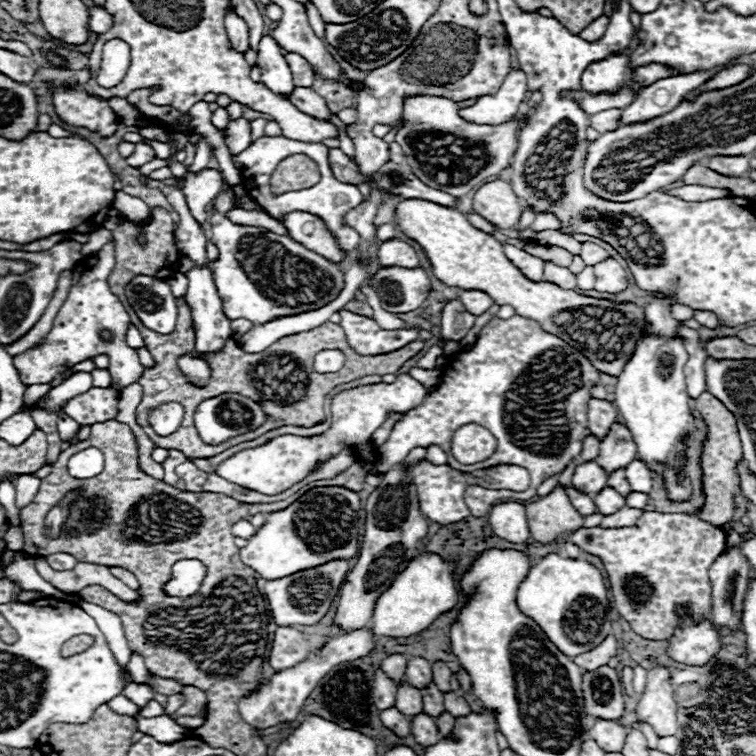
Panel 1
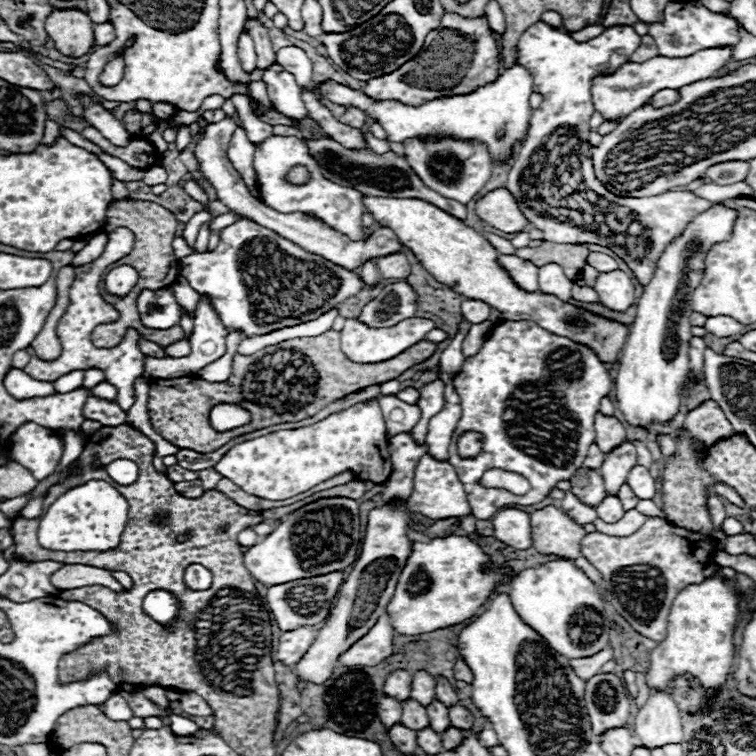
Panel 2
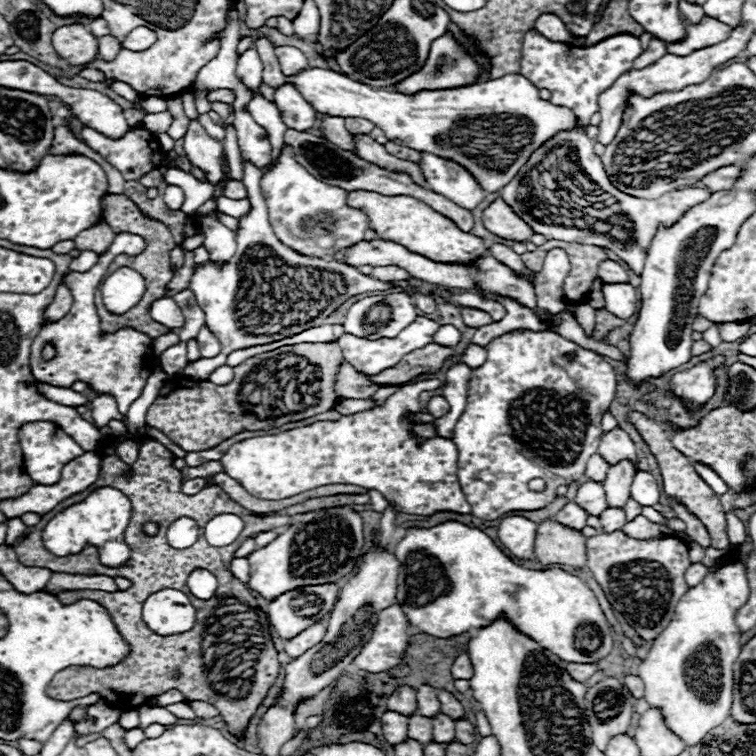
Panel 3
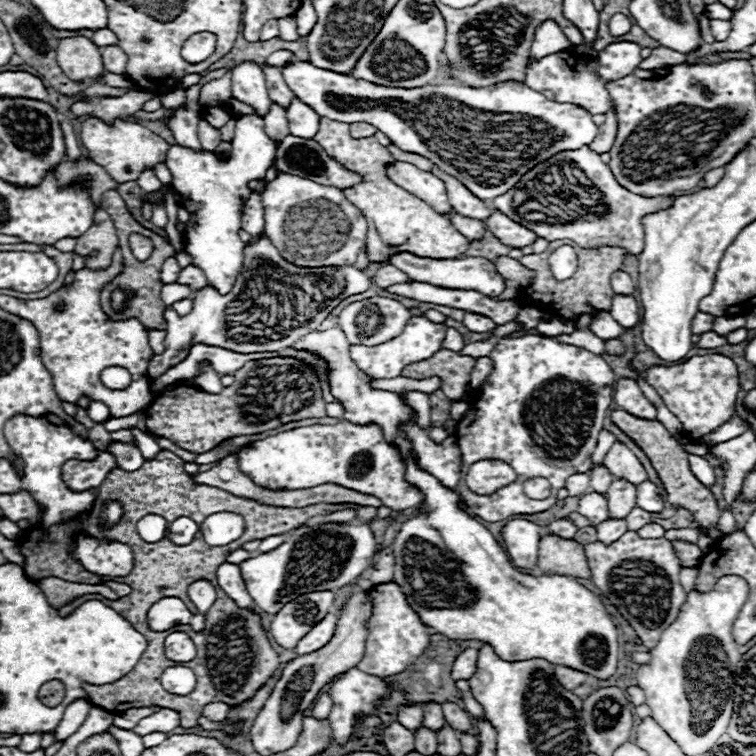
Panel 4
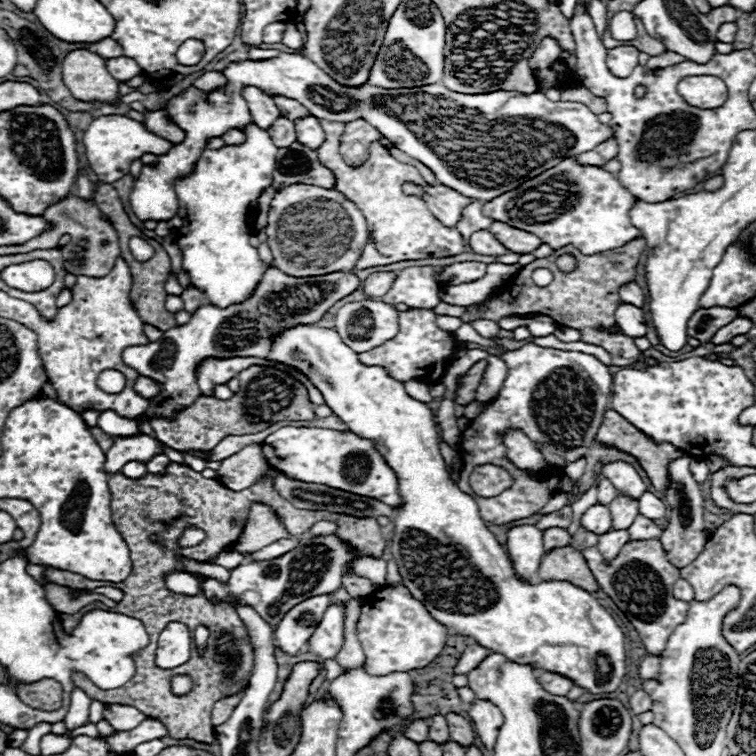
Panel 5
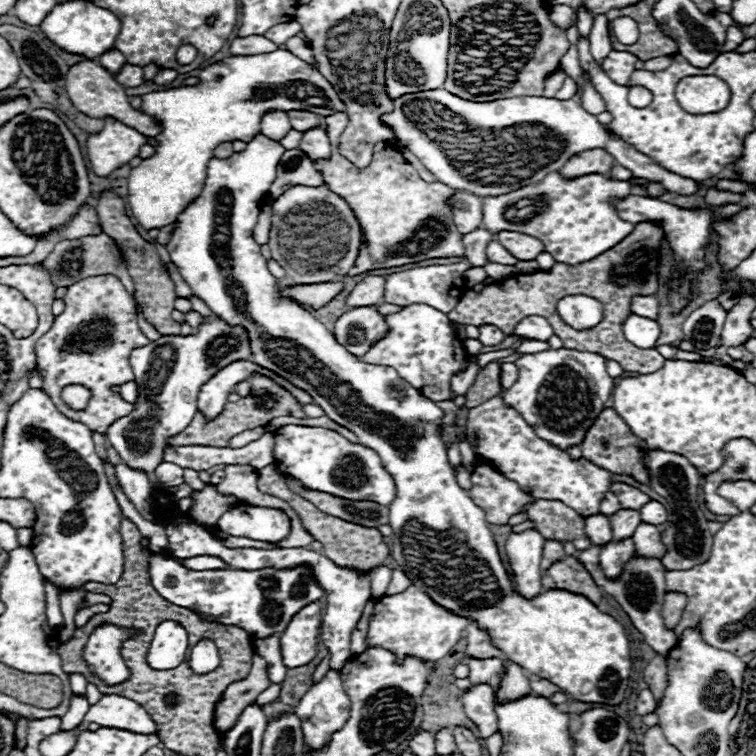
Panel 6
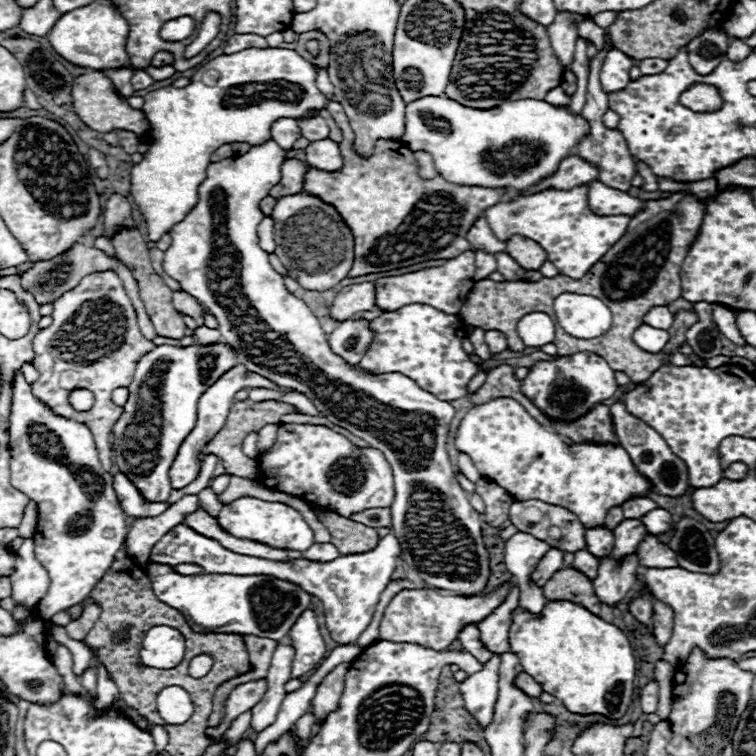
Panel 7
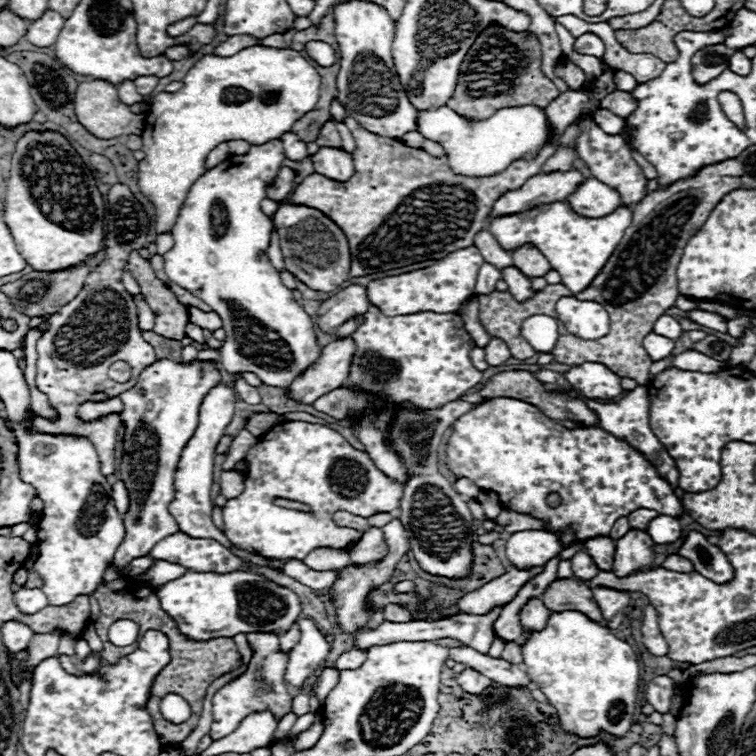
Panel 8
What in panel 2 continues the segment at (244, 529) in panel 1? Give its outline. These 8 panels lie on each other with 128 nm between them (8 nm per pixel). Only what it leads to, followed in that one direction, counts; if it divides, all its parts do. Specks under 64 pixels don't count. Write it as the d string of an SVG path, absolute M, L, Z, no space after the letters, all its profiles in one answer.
M246 528L246 530L242 530L242 532L240 532L238 542L240 542L240 546L250 548L250 546L254 546L254 544L258 544L258 542L260 542L260 536L258 536L252 528Z

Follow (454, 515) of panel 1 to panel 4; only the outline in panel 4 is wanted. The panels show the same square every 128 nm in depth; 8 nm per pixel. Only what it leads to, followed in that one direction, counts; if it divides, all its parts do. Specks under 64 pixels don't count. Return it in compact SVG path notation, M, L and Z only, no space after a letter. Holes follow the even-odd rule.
M342 420L334 426L314 424L294 428L252 442L240 448L238 454L240 468L248 472L248 476L258 486L273 490L294 490L330 482L362 494L376 496L382 500L384 506L396 512L418 508L422 504L422 494L404 480L406 466L398 450L384 442L382 430L374 424L358 426ZM408 424L408 436L416 438L420 466L434 474L446 488L454 490L460 480L460 450L456 438L448 436L442 444L434 444L416 424Z

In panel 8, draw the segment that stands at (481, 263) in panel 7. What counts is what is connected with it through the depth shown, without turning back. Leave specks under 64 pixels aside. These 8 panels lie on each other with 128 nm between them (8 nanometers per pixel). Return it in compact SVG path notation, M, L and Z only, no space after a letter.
M484 262L482 264L482 268L480 268L480 274L478 274L478 282L476 282L476 294L490 294L490 292L494 292L496 290L496 282L498 280L502 280L502 274L494 268L494 266L490 266L488 262Z

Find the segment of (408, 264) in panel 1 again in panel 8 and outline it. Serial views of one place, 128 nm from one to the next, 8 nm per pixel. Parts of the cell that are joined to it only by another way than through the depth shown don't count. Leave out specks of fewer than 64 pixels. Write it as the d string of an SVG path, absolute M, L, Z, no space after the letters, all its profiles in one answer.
M352 284L320 304L316 326L324 334L330 334L338 326L348 322L354 314L364 314L366 306L368 306L366 288Z

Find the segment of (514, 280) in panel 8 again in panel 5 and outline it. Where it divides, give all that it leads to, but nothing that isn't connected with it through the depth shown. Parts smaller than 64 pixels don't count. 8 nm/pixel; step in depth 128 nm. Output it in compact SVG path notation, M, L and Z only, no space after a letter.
M480 230L478 234L472 234L470 246L474 248L476 254L484 254L484 256L504 256L510 252L488 230Z

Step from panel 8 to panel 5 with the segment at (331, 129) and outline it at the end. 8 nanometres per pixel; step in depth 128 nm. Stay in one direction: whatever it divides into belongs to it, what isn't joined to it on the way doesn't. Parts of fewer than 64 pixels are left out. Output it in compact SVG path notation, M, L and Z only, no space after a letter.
M276 96L274 98L274 102L278 104L278 110L282 112L282 116L284 118L288 118L288 120L298 120L298 118L306 118L310 112L302 106L302 104L298 104L298 102L292 102L290 98L282 98L282 96Z

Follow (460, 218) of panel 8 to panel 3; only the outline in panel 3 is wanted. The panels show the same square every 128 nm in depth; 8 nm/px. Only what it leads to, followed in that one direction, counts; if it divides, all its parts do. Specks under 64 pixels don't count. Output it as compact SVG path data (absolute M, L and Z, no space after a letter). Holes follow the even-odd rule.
M326 116L326 118L322 120L320 130L322 130L322 136L324 136L328 142L332 142L334 146L356 154L356 142L354 142L352 134L344 128L344 118ZM358 190L348 194L348 206L362 210L370 218L370 228L378 238L398 242L416 254L426 254L426 258L438 258L438 262L472 262L486 254L486 246L478 236L462 232L452 220L412 196L384 196L378 192Z

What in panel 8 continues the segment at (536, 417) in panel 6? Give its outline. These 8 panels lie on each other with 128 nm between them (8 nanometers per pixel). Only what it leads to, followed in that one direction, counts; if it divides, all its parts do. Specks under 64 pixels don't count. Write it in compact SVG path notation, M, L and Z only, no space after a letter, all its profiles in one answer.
M582 364L570 368L570 372L564 374L572 386L582 390L588 398L600 398L600 400L612 400L620 396L624 390L620 386L620 378L610 372L602 364Z

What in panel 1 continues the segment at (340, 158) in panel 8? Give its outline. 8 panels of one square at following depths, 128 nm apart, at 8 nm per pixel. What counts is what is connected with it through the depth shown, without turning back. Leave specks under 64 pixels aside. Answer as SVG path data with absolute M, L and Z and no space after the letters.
M270 36L262 38L260 50L258 50L258 68L262 72L262 84L270 88L274 94L288 98L294 92L294 80L290 66L284 60L284 54L280 52L280 46Z

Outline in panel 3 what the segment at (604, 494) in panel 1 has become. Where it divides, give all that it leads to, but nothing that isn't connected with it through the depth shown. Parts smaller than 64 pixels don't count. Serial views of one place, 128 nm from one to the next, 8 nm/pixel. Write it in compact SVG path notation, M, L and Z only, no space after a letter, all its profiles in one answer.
M606 508L600 514L600 524L602 524L602 532L610 534L614 530L622 530L622 526L626 524L626 516L624 510L614 510L614 508Z

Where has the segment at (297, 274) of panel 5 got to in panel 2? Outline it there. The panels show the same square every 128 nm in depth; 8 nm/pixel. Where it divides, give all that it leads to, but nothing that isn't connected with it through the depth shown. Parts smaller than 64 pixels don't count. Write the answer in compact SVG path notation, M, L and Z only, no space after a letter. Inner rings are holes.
M270 136L254 154L254 168L258 174L258 184L260 184L260 200L266 202L268 208L278 210L282 214L290 212L304 212L304 214L314 214L322 222L326 222L332 230L346 234L350 240L362 240L364 238L364 226L362 226L362 194L354 188L344 188L338 186L322 176L318 170L318 164L310 158L306 144L300 142L298 138L290 136ZM294 166L306 166L310 170L310 180L302 186L286 182L286 174Z

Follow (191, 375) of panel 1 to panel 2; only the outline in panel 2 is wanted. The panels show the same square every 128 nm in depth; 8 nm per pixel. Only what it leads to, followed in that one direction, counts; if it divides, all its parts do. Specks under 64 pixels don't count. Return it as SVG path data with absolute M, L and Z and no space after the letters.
M188 340L174 342L174 344L166 346L166 352L168 352L172 358L182 358L182 356L188 356L188 354L190 354L190 342L188 342Z

